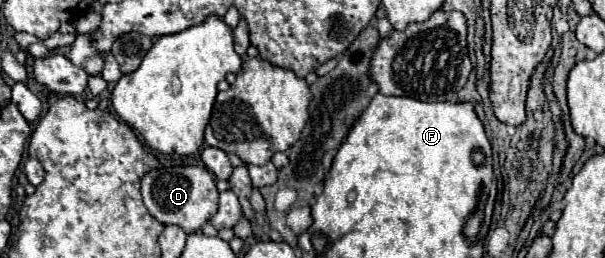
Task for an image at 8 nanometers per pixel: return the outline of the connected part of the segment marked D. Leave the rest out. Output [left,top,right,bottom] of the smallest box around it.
[141,165,219,233]

